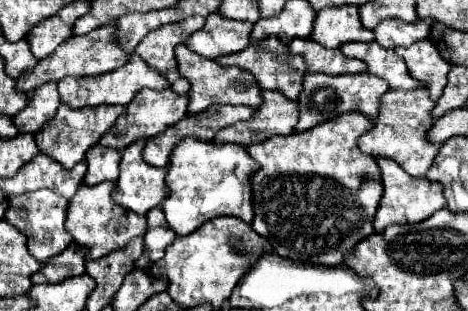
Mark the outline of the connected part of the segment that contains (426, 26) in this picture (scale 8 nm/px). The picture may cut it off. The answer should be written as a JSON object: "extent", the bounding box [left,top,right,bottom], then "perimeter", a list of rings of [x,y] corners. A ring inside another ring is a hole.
{"extent":[375,19,437,49],"perimeter":[[[387,19],[385,23],[379,23],[375,27],[375,35],[377,35],[375,41],[385,49],[409,47],[415,41],[427,39],[435,23],[437,23],[435,19],[417,19],[413,23],[401,23],[399,19]]]}

